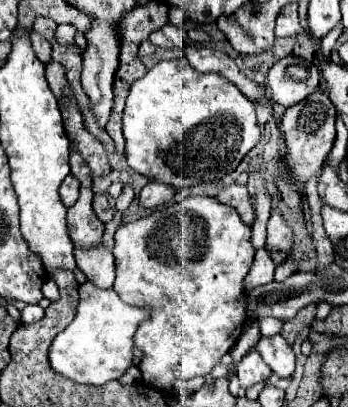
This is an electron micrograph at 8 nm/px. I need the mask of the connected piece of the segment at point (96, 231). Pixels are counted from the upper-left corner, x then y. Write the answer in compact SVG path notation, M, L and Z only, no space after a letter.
M71 151L71 175L81 179L81 195L79 195L79 201L71 209L67 209L69 235L77 249L91 249L101 243L105 225L91 207L91 201L93 201L91 177L89 177L87 165L83 163L83 159L79 159L77 151Z

